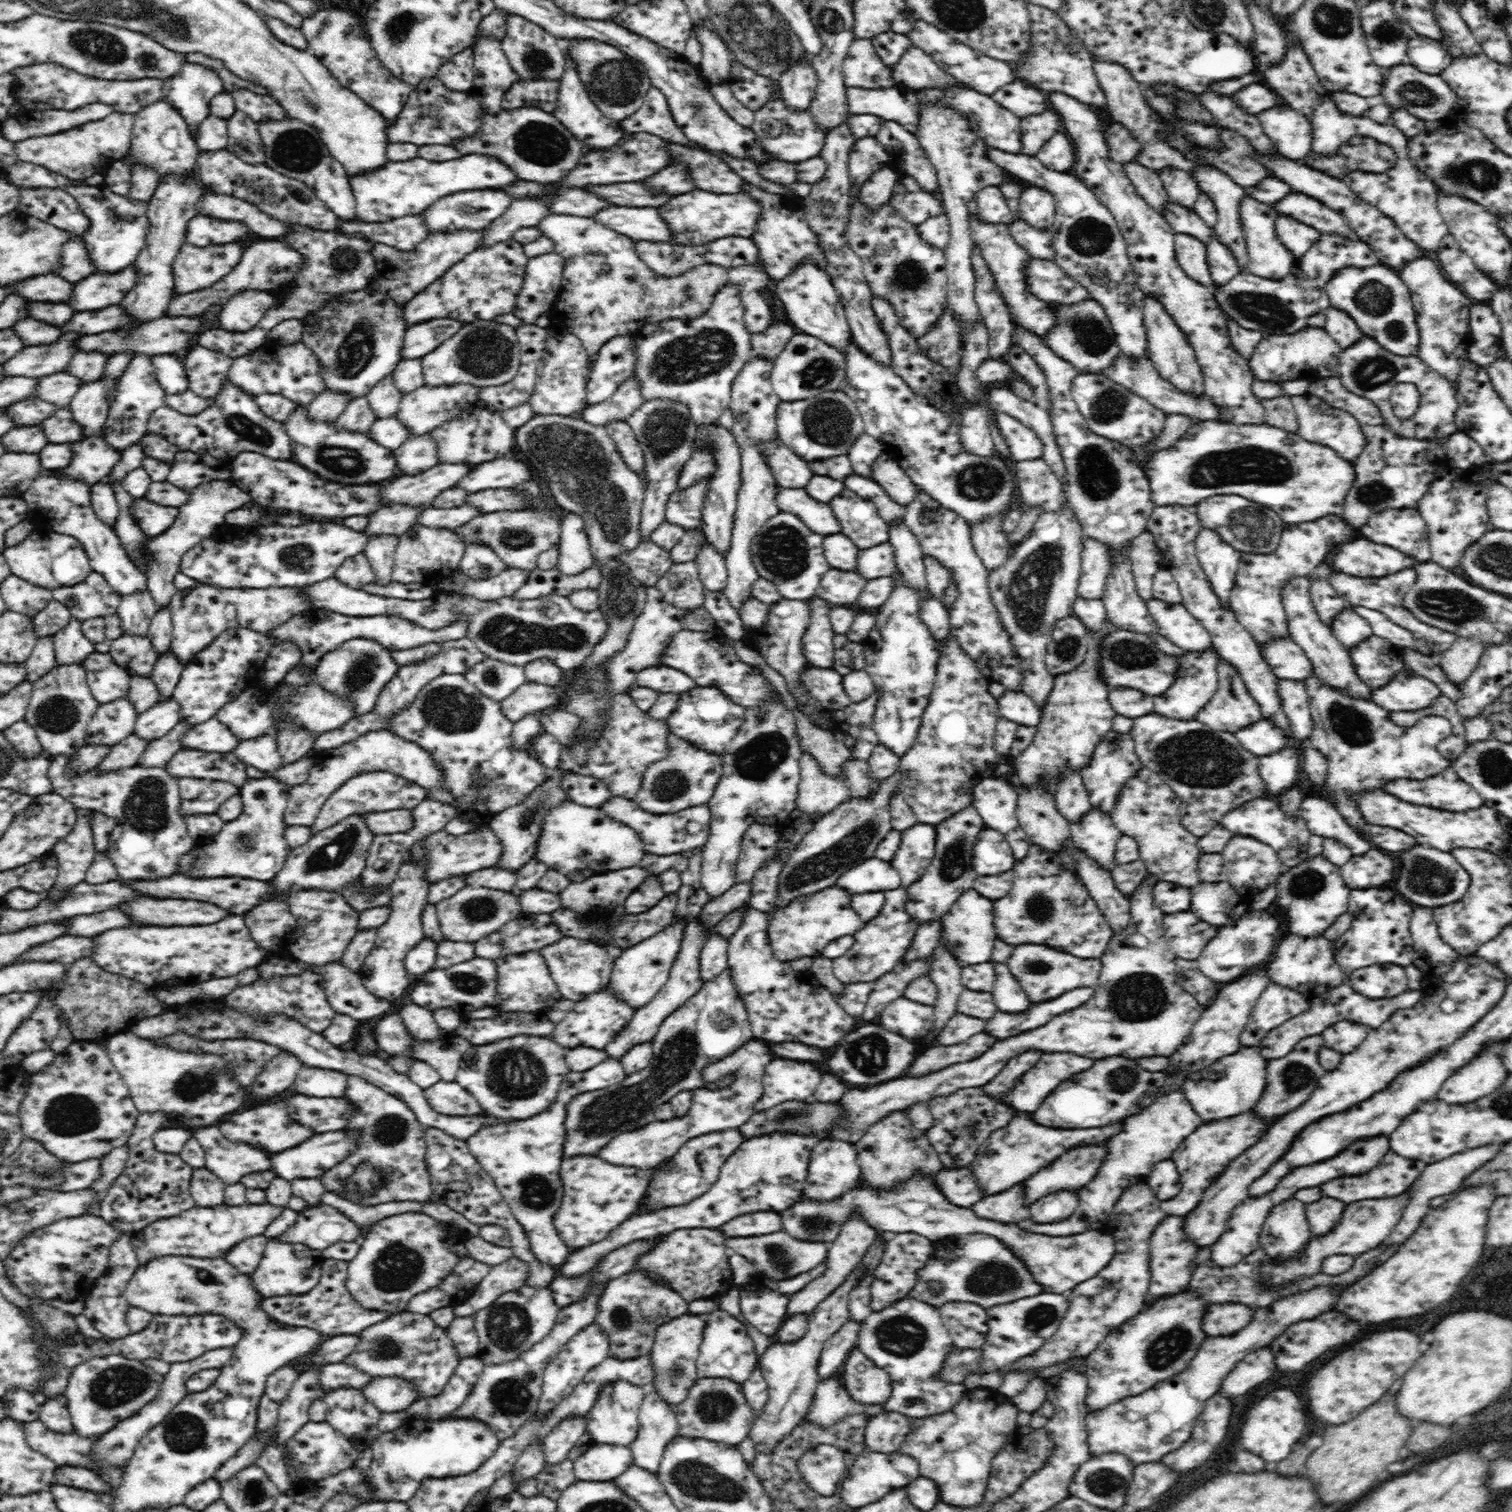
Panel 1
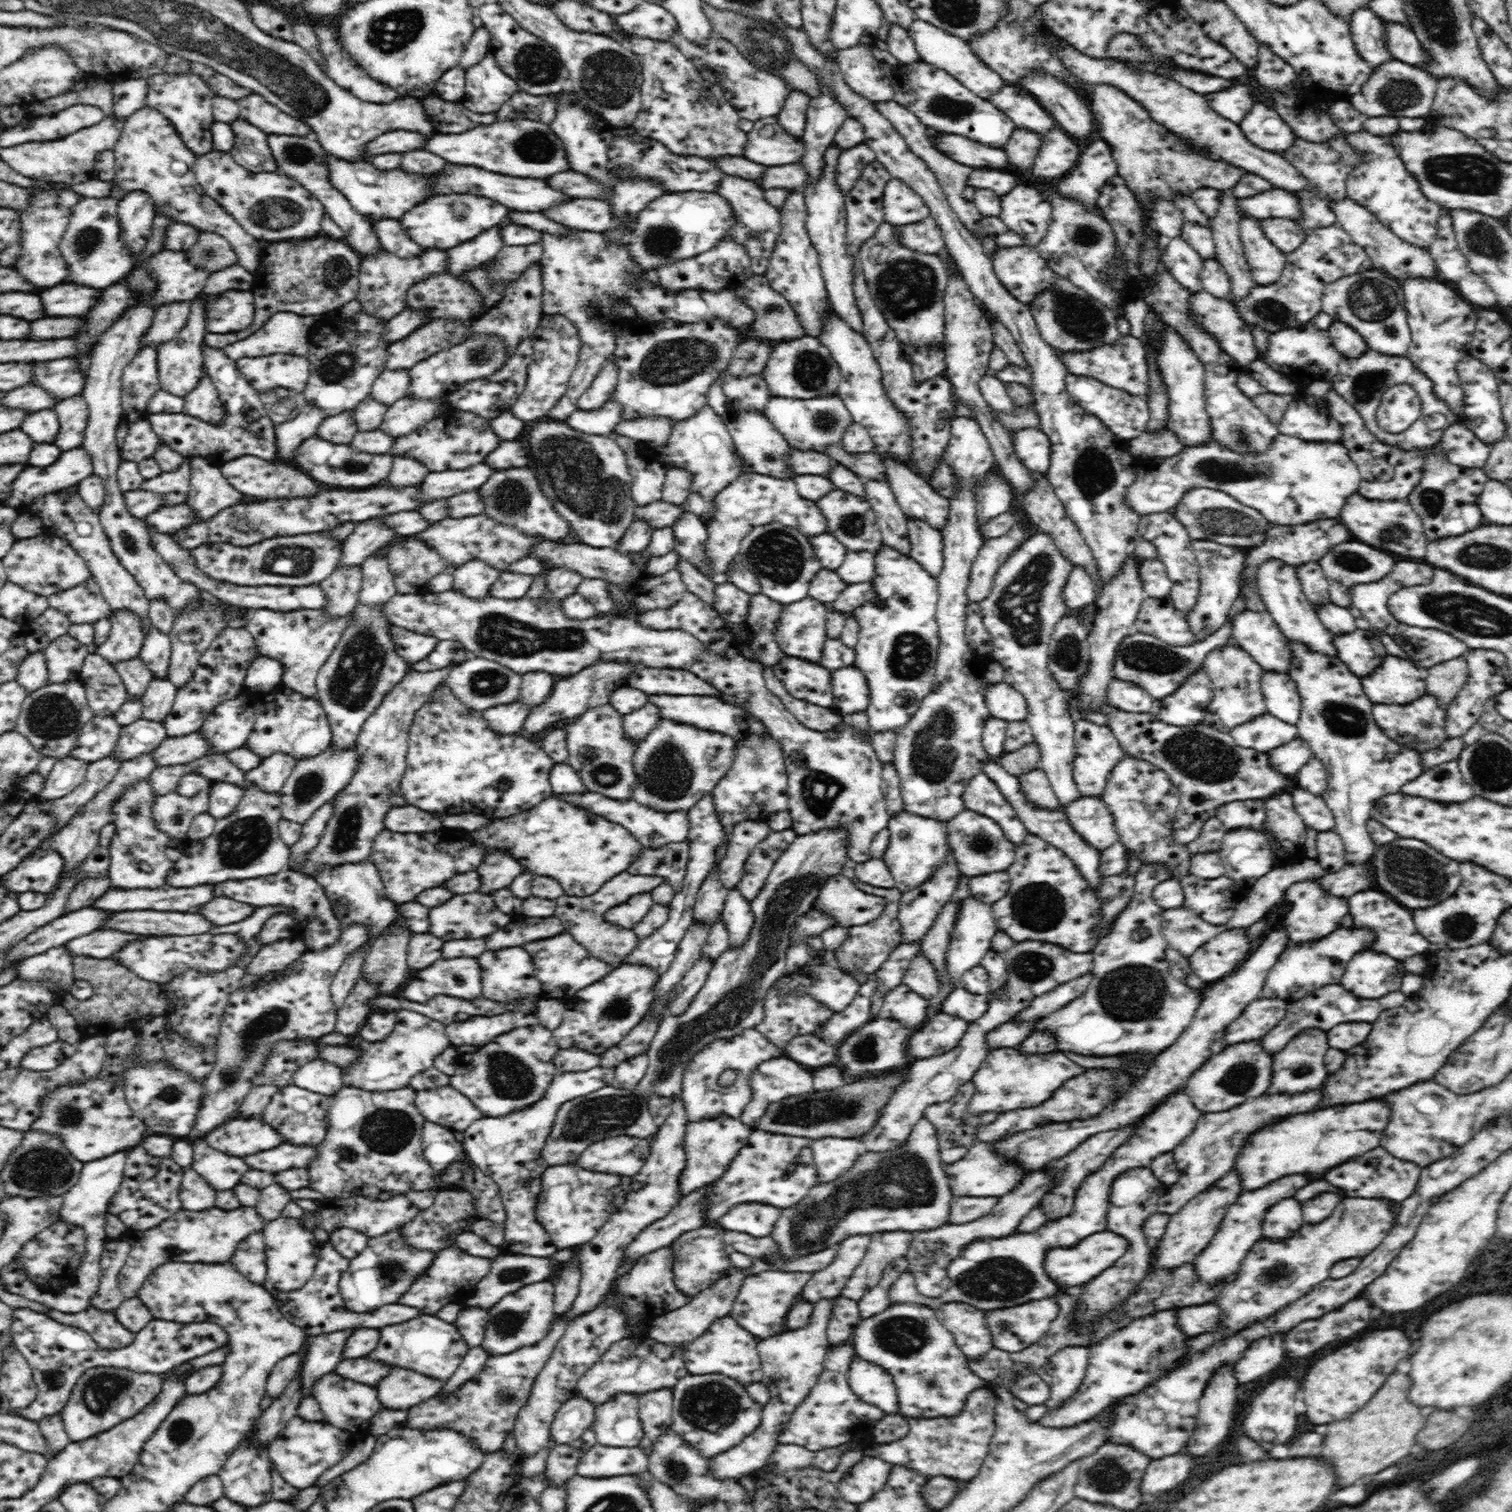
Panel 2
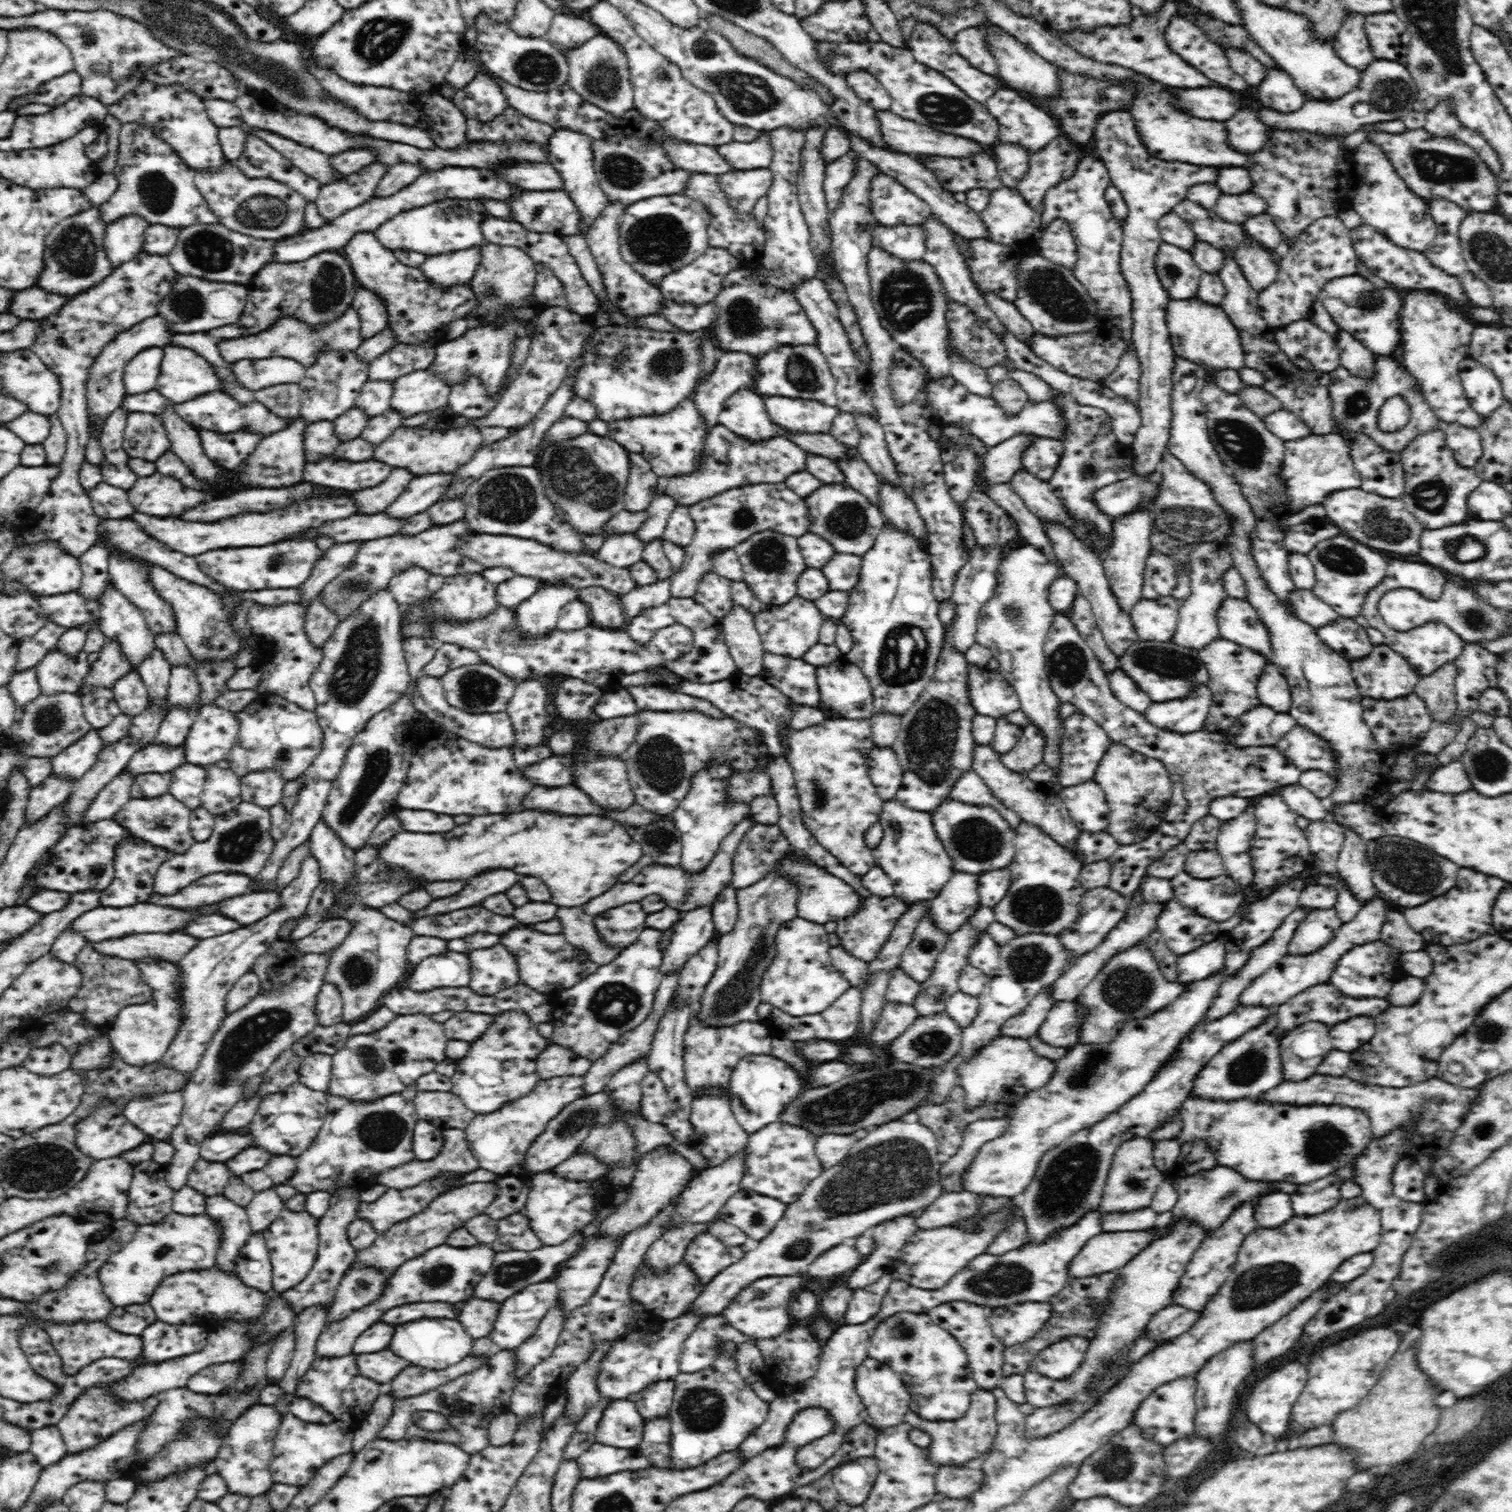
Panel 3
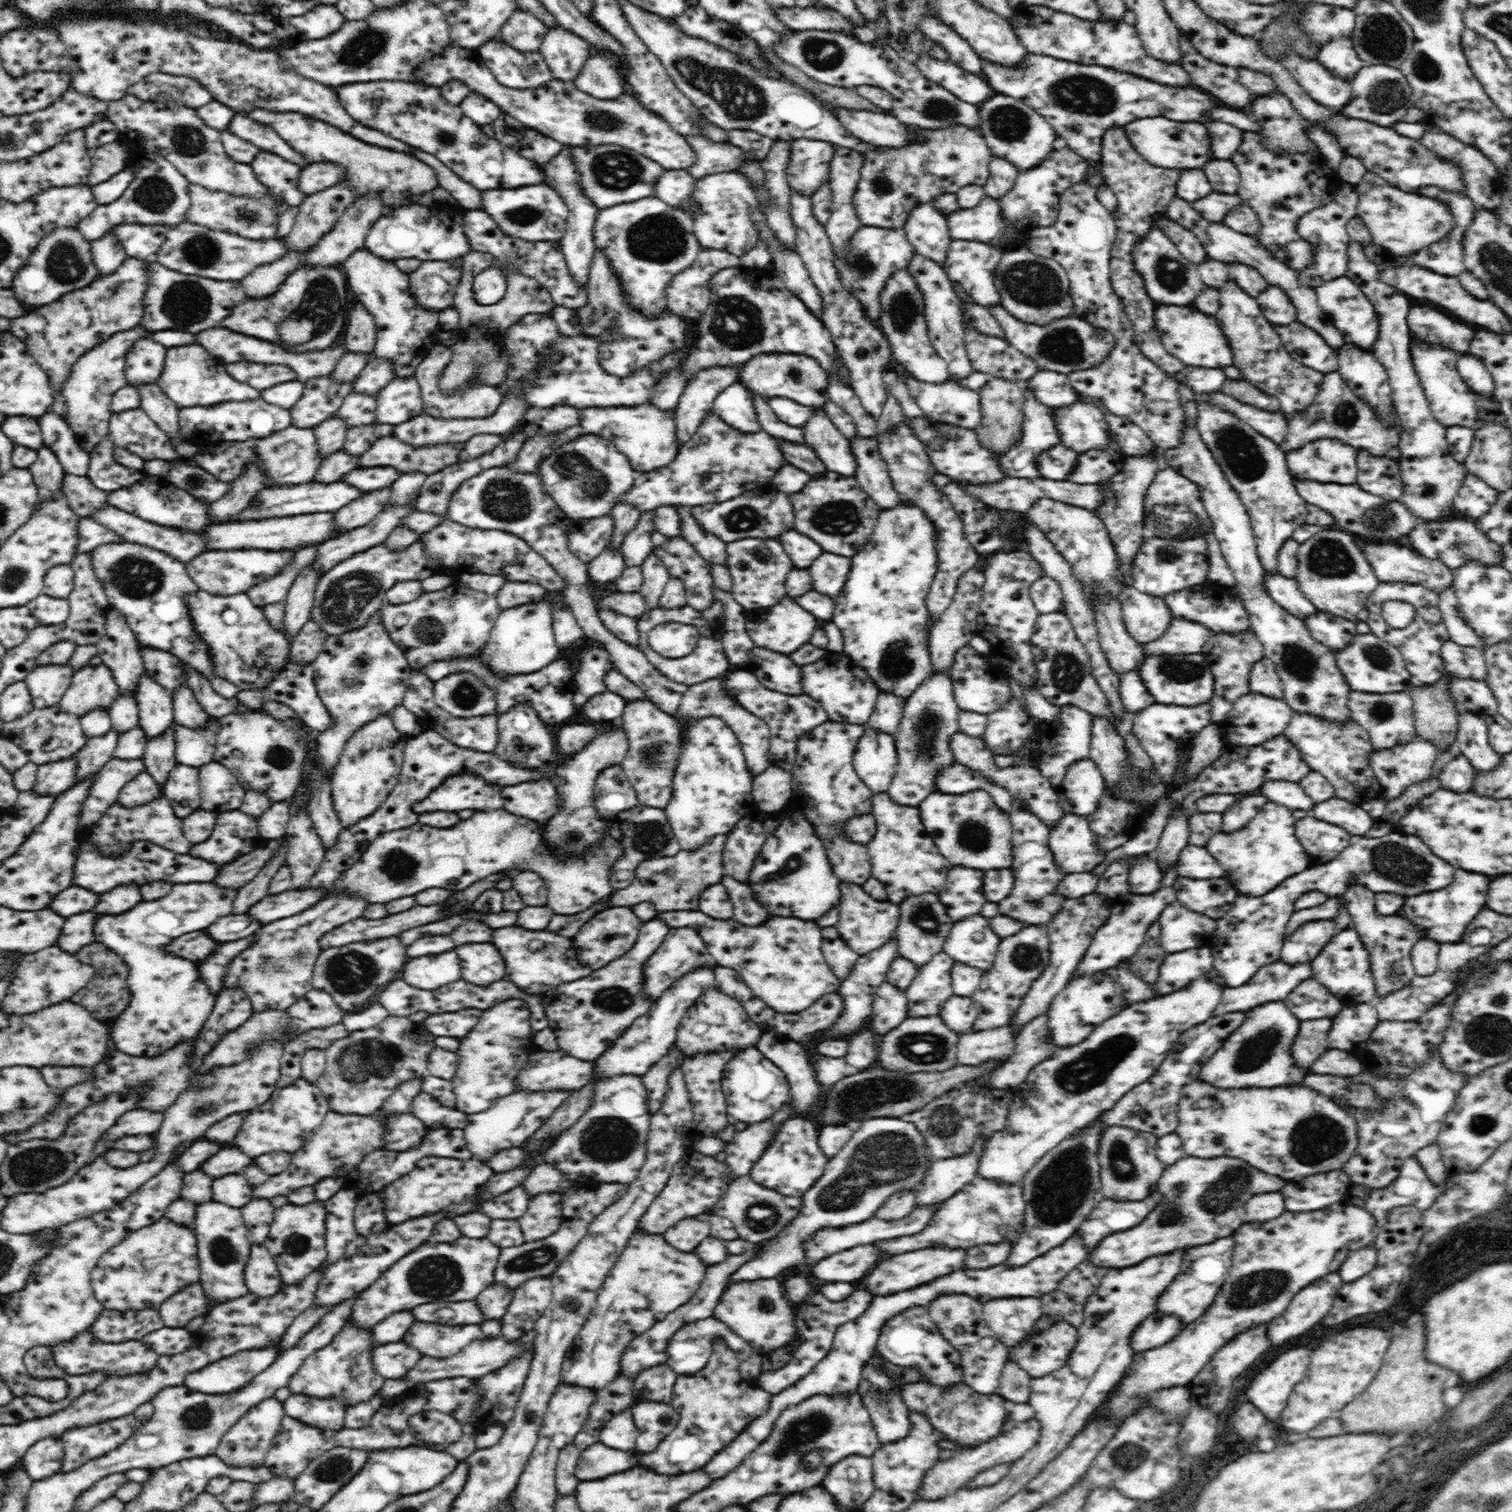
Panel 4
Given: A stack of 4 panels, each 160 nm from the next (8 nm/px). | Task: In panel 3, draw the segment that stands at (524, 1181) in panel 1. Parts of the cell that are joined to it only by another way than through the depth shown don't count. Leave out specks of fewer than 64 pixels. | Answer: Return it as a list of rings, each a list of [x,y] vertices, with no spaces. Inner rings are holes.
[[[564,1076],[540,1080],[536,1088],[525,1097],[507,1102],[491,1113],[477,1113],[465,1128],[466,1140],[472,1155],[479,1162],[479,1168],[489,1170],[500,1177],[514,1176],[523,1178],[518,1168],[523,1168],[528,1147],[542,1134],[548,1122],[564,1107],[577,1098],[584,1097],[584,1078]],[[522,1212],[498,1220],[497,1234],[496,1241],[490,1244],[496,1253],[510,1250],[532,1251],[544,1246],[536,1238],[536,1233],[532,1232],[530,1222]]]

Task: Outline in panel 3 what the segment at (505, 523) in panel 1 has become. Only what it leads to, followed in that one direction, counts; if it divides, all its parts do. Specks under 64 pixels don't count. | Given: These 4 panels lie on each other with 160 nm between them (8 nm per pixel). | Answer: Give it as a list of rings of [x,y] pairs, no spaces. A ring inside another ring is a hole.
[[[460,519],[444,526],[430,526],[428,529],[413,536],[396,534],[364,541],[354,560],[321,590],[325,608],[342,621],[352,612],[356,612],[362,602],[366,602],[376,590],[388,588],[390,578],[408,570],[410,566],[419,566],[430,575],[440,574],[444,577],[479,573],[484,569],[479,562],[464,558],[457,552],[457,544],[464,540],[466,534],[478,534],[470,531],[465,520]]]

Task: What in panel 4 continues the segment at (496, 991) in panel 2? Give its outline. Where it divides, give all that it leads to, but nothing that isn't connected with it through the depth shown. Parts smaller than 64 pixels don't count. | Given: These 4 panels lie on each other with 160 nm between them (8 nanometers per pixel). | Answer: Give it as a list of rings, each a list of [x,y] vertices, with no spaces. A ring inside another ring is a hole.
[[[462,944],[454,948],[460,956],[462,974],[472,984],[492,984],[496,980],[502,980],[504,974],[504,960],[500,952],[492,944]]]

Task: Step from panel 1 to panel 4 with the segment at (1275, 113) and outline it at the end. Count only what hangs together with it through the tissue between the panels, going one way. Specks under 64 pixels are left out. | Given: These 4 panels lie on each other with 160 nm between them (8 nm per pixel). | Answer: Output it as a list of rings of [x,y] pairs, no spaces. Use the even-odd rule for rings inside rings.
[[[1206,122],[1204,126],[1210,134],[1210,150],[1213,158],[1232,158],[1241,145],[1244,130],[1238,130],[1230,124],[1220,124],[1220,122]]]

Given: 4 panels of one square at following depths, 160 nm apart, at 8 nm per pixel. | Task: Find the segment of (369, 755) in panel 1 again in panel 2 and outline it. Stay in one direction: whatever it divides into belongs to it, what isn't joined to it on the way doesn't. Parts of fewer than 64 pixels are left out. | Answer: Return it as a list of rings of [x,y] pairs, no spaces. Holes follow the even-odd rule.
[[[356,746],[346,751],[328,748],[319,756],[298,761],[290,777],[279,793],[281,796],[281,815],[284,819],[304,824],[316,810],[332,801],[342,787],[345,787],[360,766]]]

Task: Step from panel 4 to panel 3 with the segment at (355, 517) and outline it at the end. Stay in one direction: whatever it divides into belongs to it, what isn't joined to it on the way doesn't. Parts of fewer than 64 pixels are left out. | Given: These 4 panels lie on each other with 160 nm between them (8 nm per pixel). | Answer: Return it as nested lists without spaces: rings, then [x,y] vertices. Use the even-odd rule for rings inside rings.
[[[393,468],[390,476],[378,486],[351,492],[357,513],[362,515],[385,512],[414,477],[416,476],[405,468]]]

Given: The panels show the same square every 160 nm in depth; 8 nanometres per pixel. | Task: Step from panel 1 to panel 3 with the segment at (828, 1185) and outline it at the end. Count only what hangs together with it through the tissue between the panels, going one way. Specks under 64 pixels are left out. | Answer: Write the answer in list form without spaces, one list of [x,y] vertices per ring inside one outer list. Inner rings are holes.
[[[867,1129],[854,1131],[850,1134],[828,1133],[817,1137],[815,1151],[822,1168],[829,1169],[842,1162],[849,1153],[850,1147],[863,1136]]]

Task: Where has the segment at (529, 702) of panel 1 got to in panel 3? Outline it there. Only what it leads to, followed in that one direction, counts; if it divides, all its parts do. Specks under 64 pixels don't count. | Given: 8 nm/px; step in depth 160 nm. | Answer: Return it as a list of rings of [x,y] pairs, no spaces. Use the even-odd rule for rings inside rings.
[[[423,674],[415,679],[415,691],[412,693],[411,701],[415,710],[419,714],[422,714],[428,722],[439,726],[442,731],[452,732],[456,736],[460,736],[460,738],[464,738],[470,742],[490,749],[510,747],[516,742],[516,733],[514,733],[512,721],[506,711],[470,714],[450,706],[447,703],[440,677]]]

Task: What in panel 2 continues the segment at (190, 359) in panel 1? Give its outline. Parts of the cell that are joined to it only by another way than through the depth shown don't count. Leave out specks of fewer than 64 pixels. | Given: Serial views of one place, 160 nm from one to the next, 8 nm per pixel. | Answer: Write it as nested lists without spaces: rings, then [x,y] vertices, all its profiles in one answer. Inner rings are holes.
[[[202,370],[202,378],[196,388],[184,397],[184,409],[181,412],[210,424],[220,424],[224,418],[224,408],[214,383],[206,374],[206,370]]]

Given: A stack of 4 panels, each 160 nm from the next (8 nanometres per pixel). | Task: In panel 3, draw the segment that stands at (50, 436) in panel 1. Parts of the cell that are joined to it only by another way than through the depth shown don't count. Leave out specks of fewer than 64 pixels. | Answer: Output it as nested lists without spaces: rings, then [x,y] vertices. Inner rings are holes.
[[[26,411],[22,416],[4,425],[26,444],[42,444],[49,435],[51,422],[49,416]]]

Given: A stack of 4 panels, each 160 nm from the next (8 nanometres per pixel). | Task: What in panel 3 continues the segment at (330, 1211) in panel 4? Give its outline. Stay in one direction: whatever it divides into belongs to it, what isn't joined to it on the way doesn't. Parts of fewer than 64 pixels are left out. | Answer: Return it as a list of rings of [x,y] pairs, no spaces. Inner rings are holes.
[[[350,1187],[340,1189],[331,1195],[329,1210],[318,1224],[319,1250],[317,1259],[310,1269],[310,1273],[306,1279],[301,1280],[300,1284],[280,1293],[280,1295],[292,1305],[296,1316],[305,1308],[314,1305],[322,1305],[322,1307],[326,1307],[326,1311],[328,1311],[334,1302],[341,1278],[346,1275],[348,1268],[350,1268],[355,1259],[356,1251],[351,1247],[347,1236],[347,1229],[348,1226],[357,1219],[359,1212],[358,1204],[361,1202],[358,1196],[359,1191]]]

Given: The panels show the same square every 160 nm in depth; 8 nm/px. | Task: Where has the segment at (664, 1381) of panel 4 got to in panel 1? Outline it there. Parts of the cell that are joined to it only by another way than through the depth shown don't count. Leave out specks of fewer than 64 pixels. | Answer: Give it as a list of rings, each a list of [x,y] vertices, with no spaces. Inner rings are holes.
[[[654,1388],[646,1390],[639,1413],[638,1438],[629,1444],[634,1464],[655,1474],[667,1444],[679,1435],[675,1411]]]

